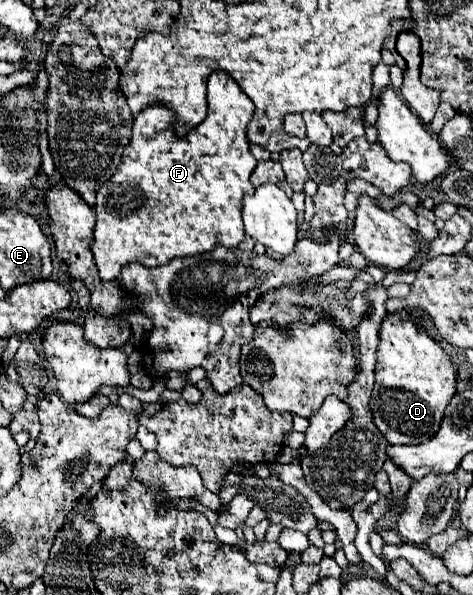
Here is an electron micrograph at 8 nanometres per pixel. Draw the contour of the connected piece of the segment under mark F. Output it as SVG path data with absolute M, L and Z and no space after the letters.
M217 70L209 76L207 82L207 116L197 128L179 138L175 132L175 112L153 104L135 116L133 136L123 152L123 160L117 172L97 190L95 214L97 224L93 232L93 256L103 280L115 280L121 274L121 268L129 262L143 266L161 266L173 258L195 256L201 252L213 250L217 244L225 248L237 248L245 236L241 220L241 200L245 194L251 194L255 188L249 182L251 172L257 166L257 160L249 152L249 140L245 128L253 116L253 102L249 96L235 84L235 80Z

